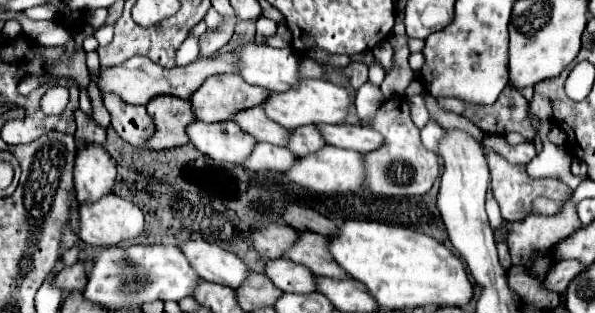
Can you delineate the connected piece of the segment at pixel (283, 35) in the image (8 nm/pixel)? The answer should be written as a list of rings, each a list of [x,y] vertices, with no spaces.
[[[286,23],[278,25],[278,33],[274,37],[270,37],[266,41],[266,45],[272,45],[272,47],[290,47],[292,45],[292,33],[286,27]]]

